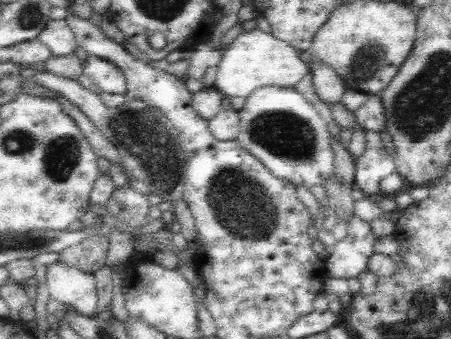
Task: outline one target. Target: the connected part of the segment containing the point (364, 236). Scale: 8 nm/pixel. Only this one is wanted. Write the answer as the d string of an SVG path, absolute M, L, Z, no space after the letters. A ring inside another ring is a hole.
M355 216L348 225L348 233L338 238L331 256L323 263L328 276L348 280L368 272L370 257L375 253L375 239L371 225Z

